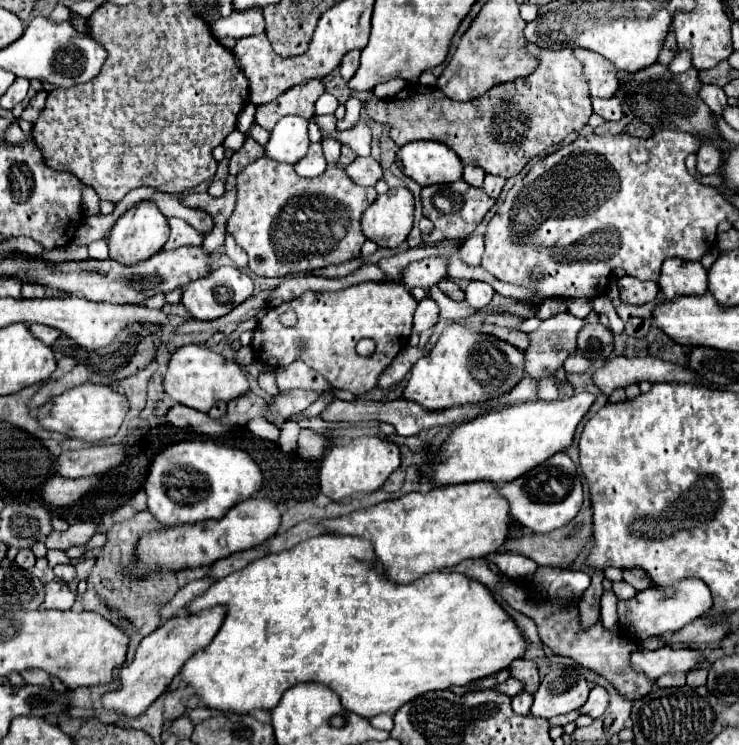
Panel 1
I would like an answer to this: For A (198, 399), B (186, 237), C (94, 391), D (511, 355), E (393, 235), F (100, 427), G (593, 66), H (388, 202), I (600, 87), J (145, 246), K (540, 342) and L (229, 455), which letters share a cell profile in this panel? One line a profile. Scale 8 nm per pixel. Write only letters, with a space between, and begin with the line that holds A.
A
B
C F
D
E H
G I
J
K
L

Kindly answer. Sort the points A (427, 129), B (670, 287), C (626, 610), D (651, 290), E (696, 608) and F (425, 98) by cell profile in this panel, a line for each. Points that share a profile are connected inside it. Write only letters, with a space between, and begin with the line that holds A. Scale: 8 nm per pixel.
A F
B
C E
D

